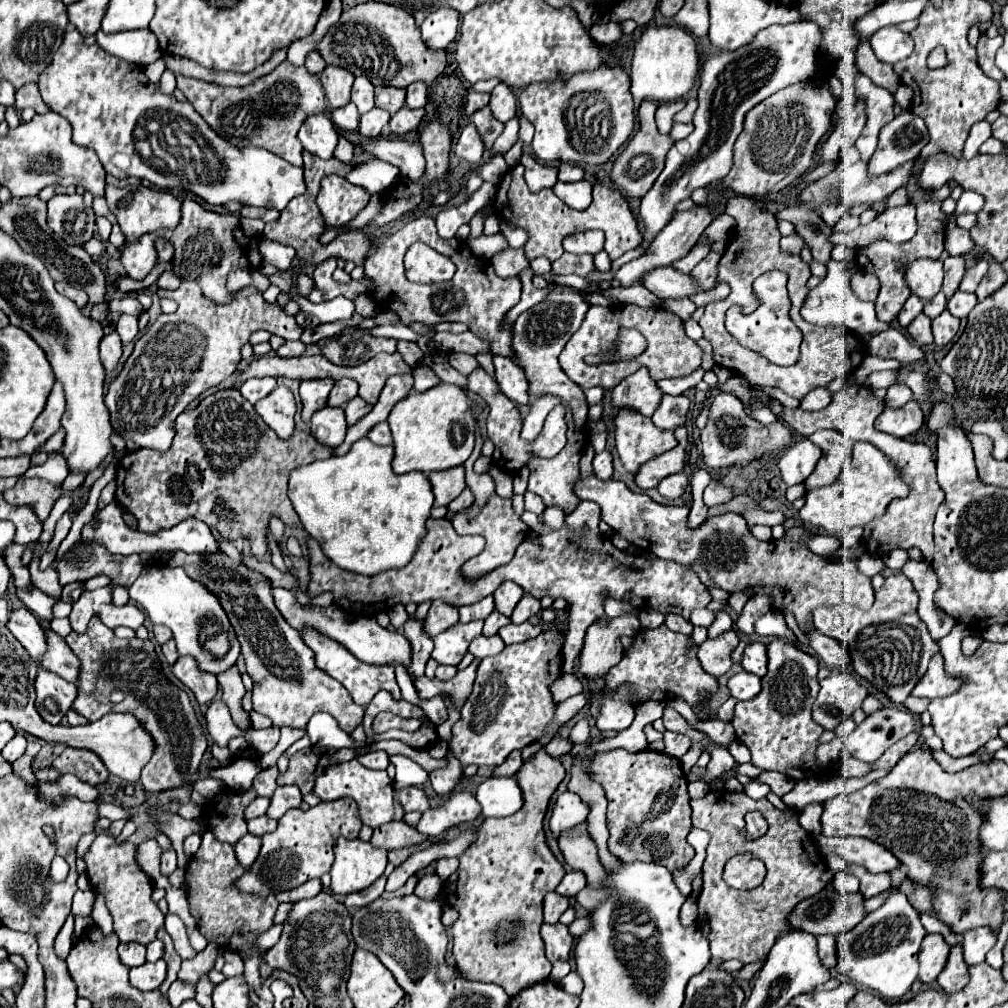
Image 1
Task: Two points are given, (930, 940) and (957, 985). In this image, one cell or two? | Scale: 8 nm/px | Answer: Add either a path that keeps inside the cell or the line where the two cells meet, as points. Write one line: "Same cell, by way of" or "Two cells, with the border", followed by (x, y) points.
Two cells, with the border (935, 985), (937, 977), (939, 977), (941, 971), (943, 971), (945, 965), (947, 964), (947, 959), (949, 958), (949, 953), (951, 952), (952, 946)

